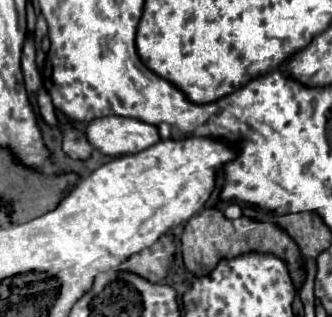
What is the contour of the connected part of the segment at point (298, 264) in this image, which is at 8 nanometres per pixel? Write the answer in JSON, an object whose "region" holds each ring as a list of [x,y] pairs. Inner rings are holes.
{"region":[[[205,209],[187,221],[185,231],[181,235],[181,247],[183,247],[181,255],[183,255],[185,267],[197,277],[211,273],[217,267],[219,259],[233,259],[243,253],[255,251],[255,253],[271,253],[275,257],[281,257],[285,265],[289,265],[289,275],[297,291],[305,283],[305,267],[303,267],[303,257],[301,257],[301,251],[297,249],[297,243],[283,229],[271,223],[257,223],[247,217],[231,221],[217,209]]]}

